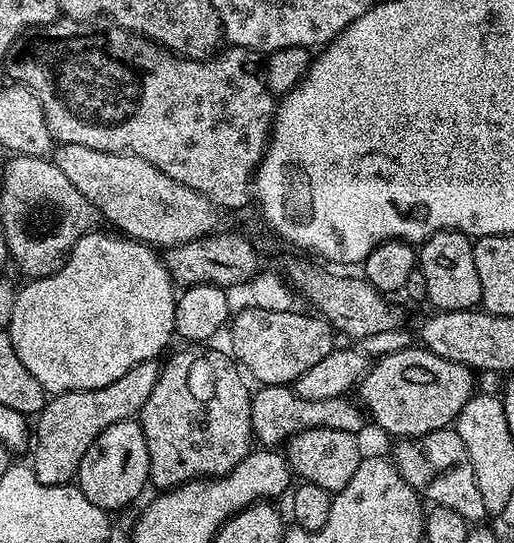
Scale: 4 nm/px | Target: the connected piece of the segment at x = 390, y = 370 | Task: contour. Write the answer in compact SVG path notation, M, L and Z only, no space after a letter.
M423 346L415 347L400 348L397 352L382 357L377 364L375 361L358 385L358 400L367 419L371 423L373 420L382 431L389 432L390 435L396 436L395 438L419 438L439 428L449 427L474 395L473 369L453 360L444 360Z

